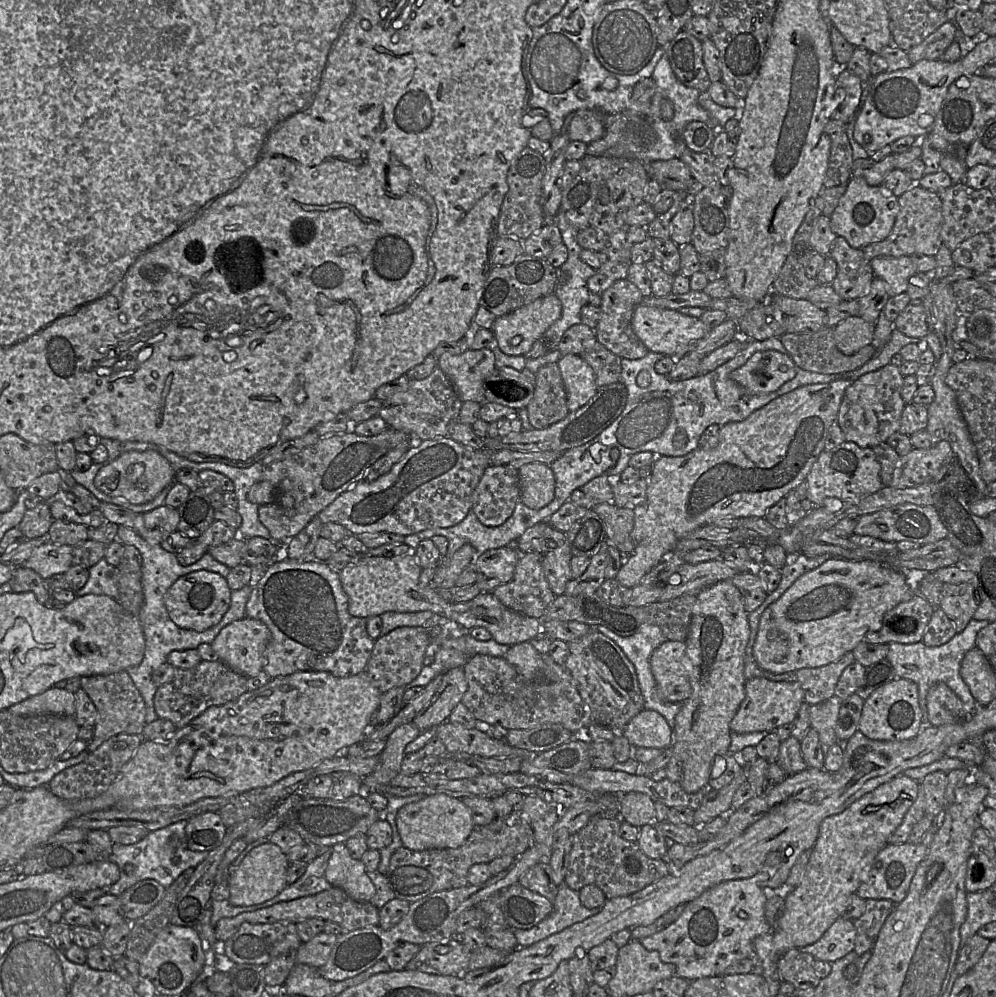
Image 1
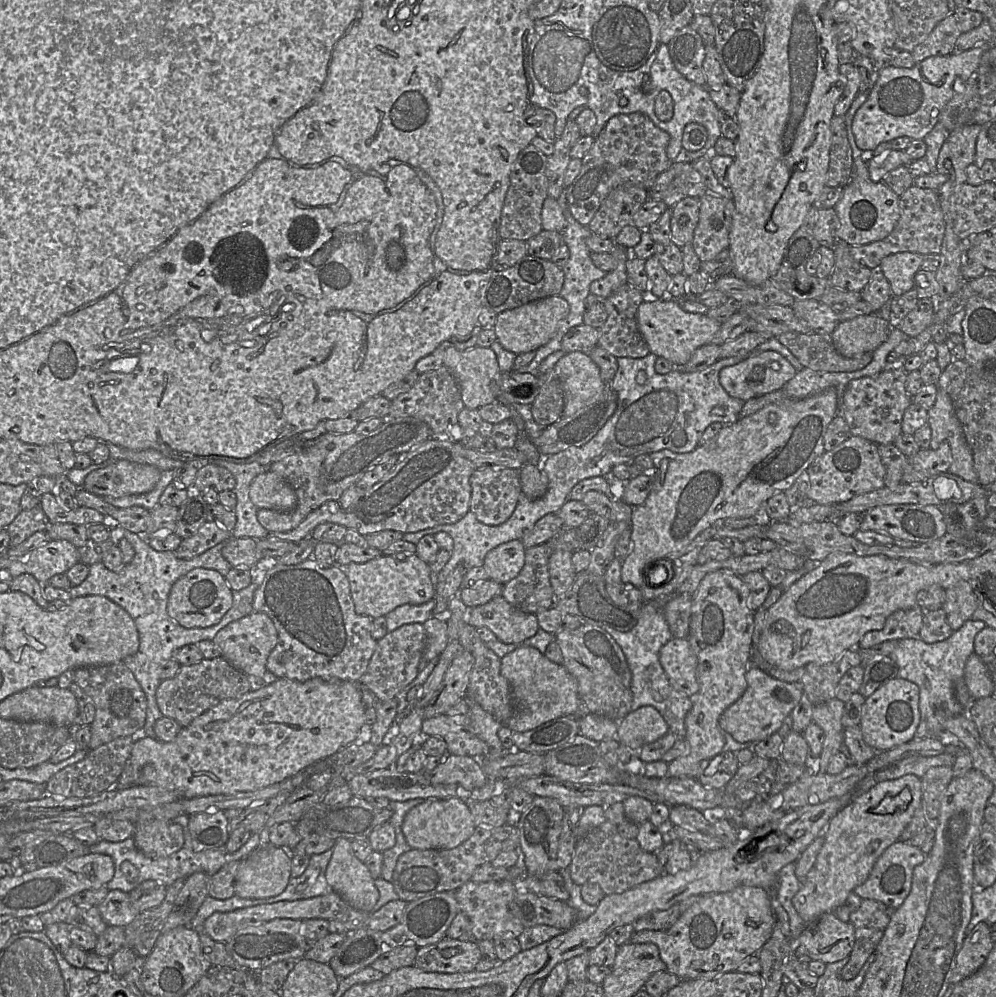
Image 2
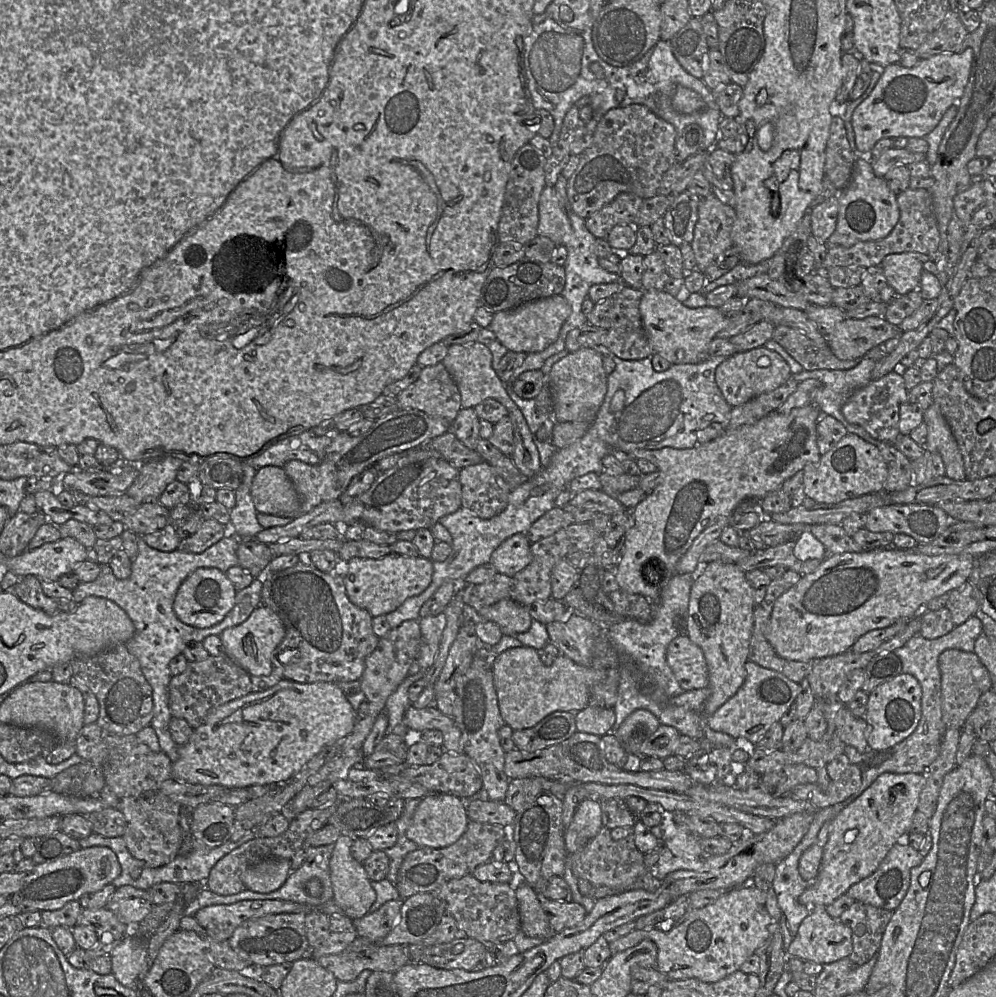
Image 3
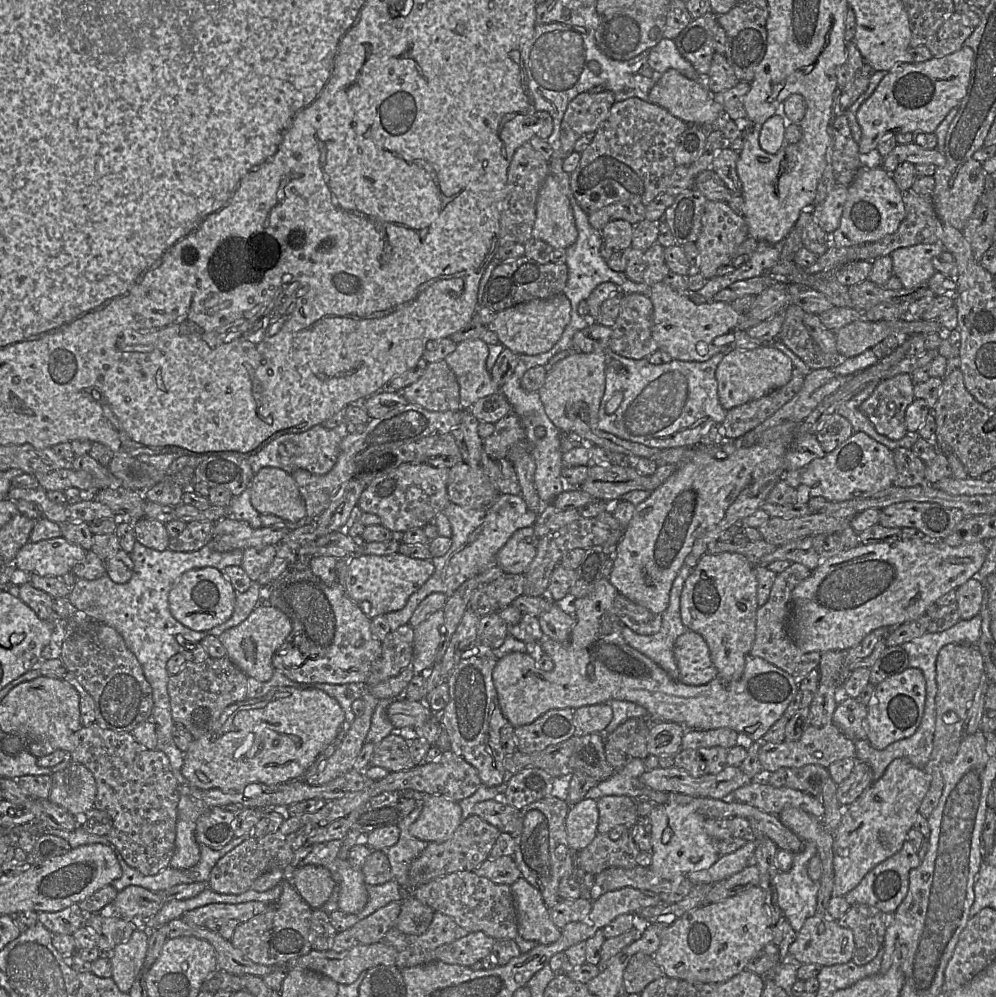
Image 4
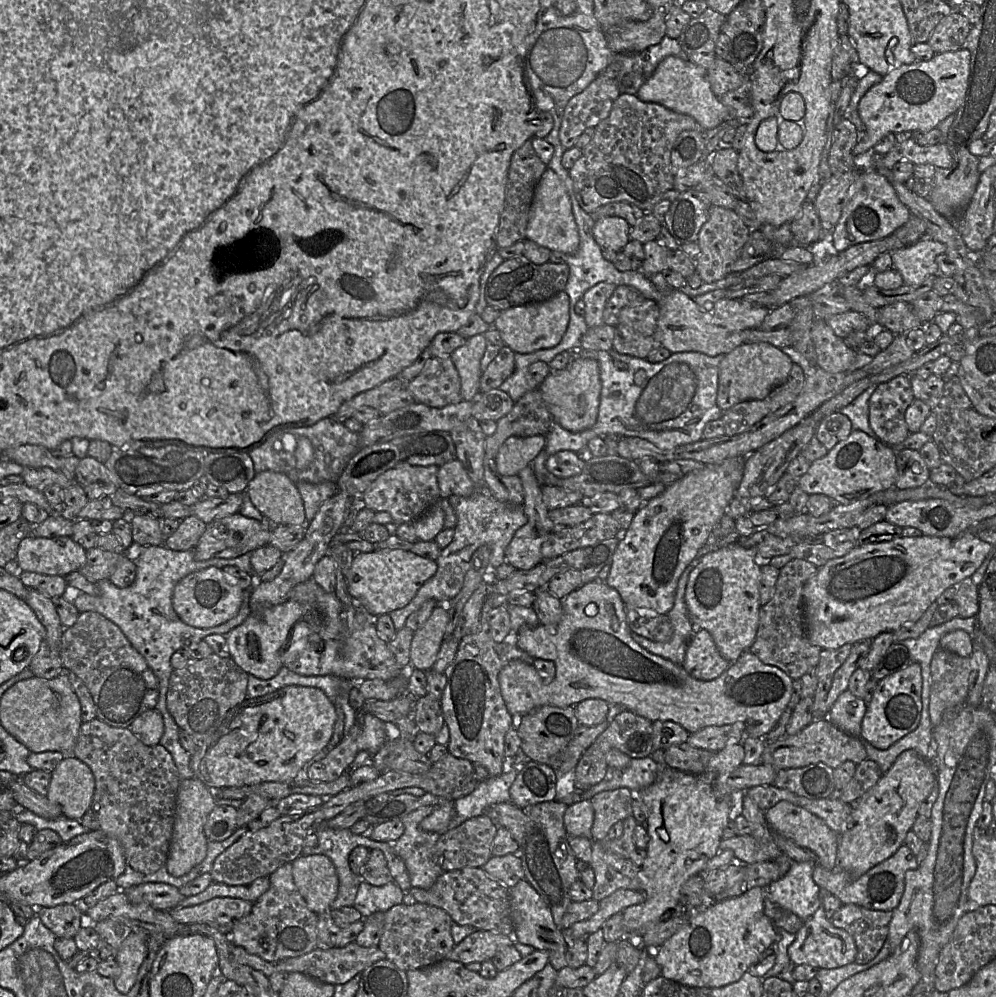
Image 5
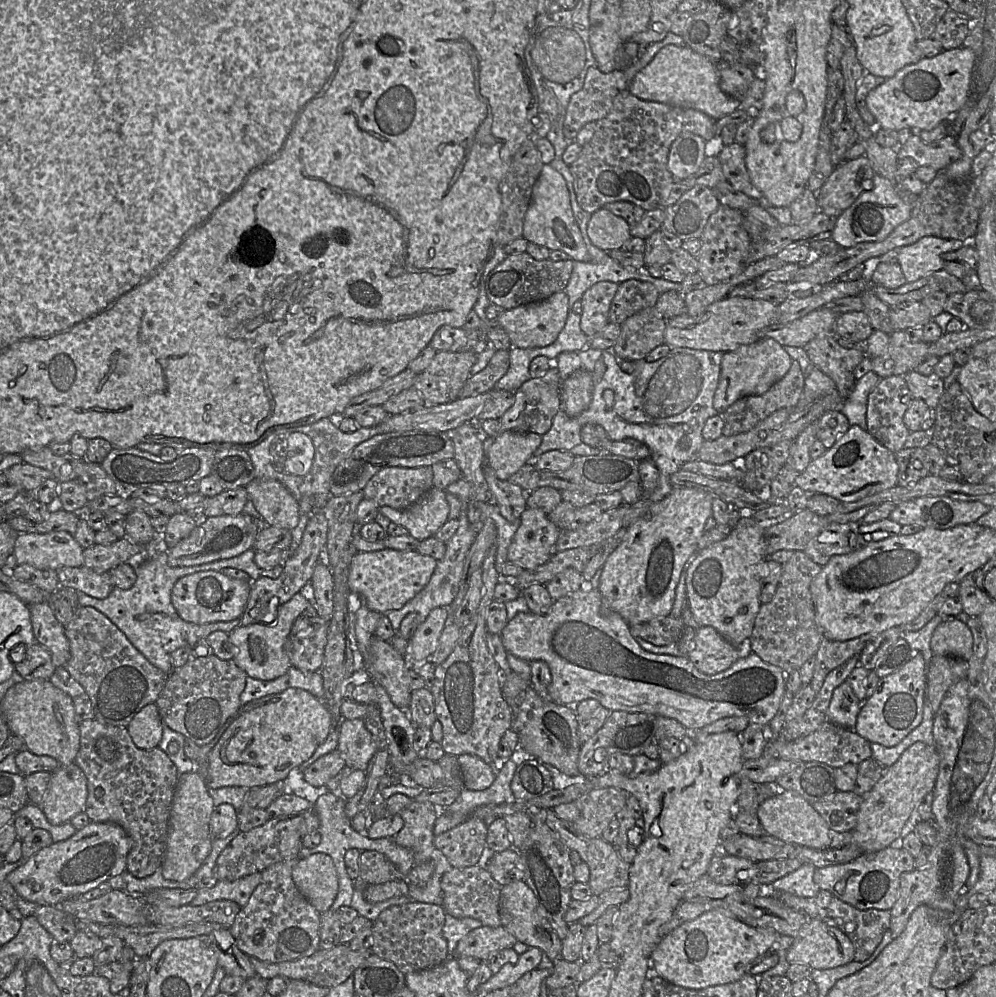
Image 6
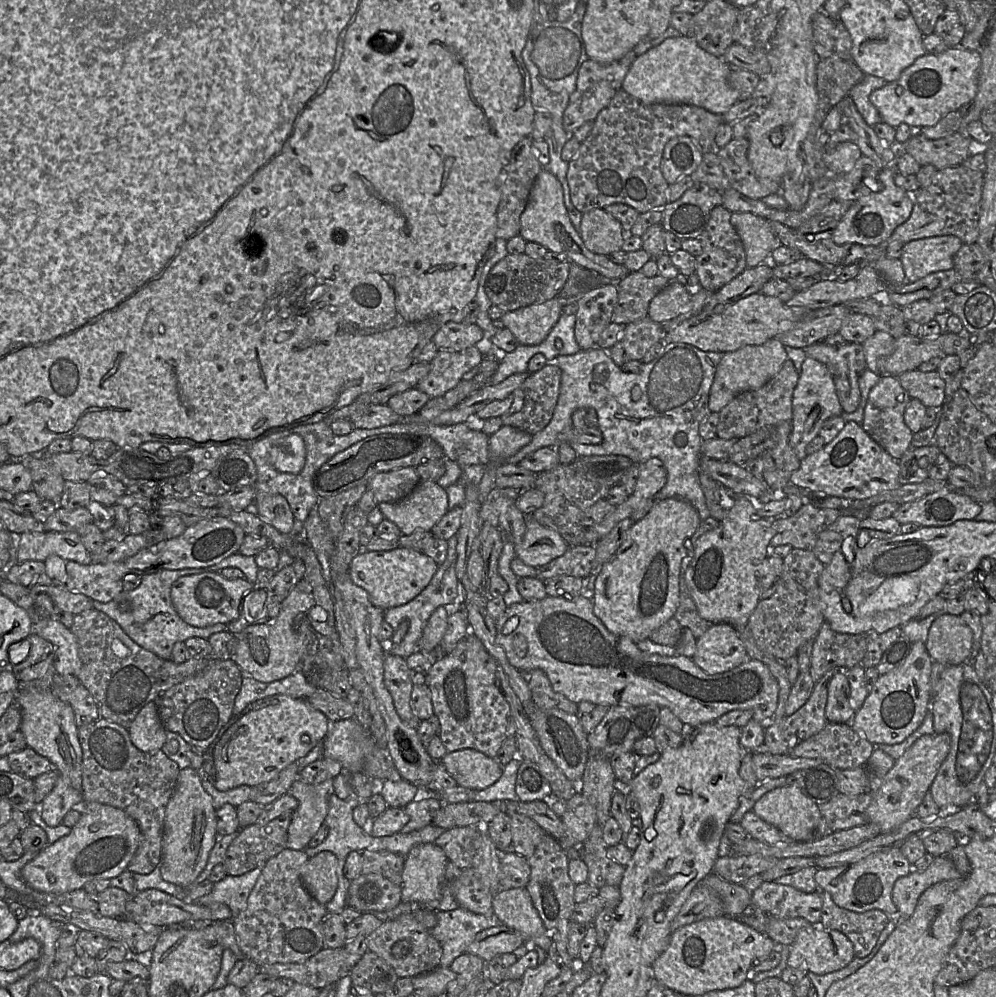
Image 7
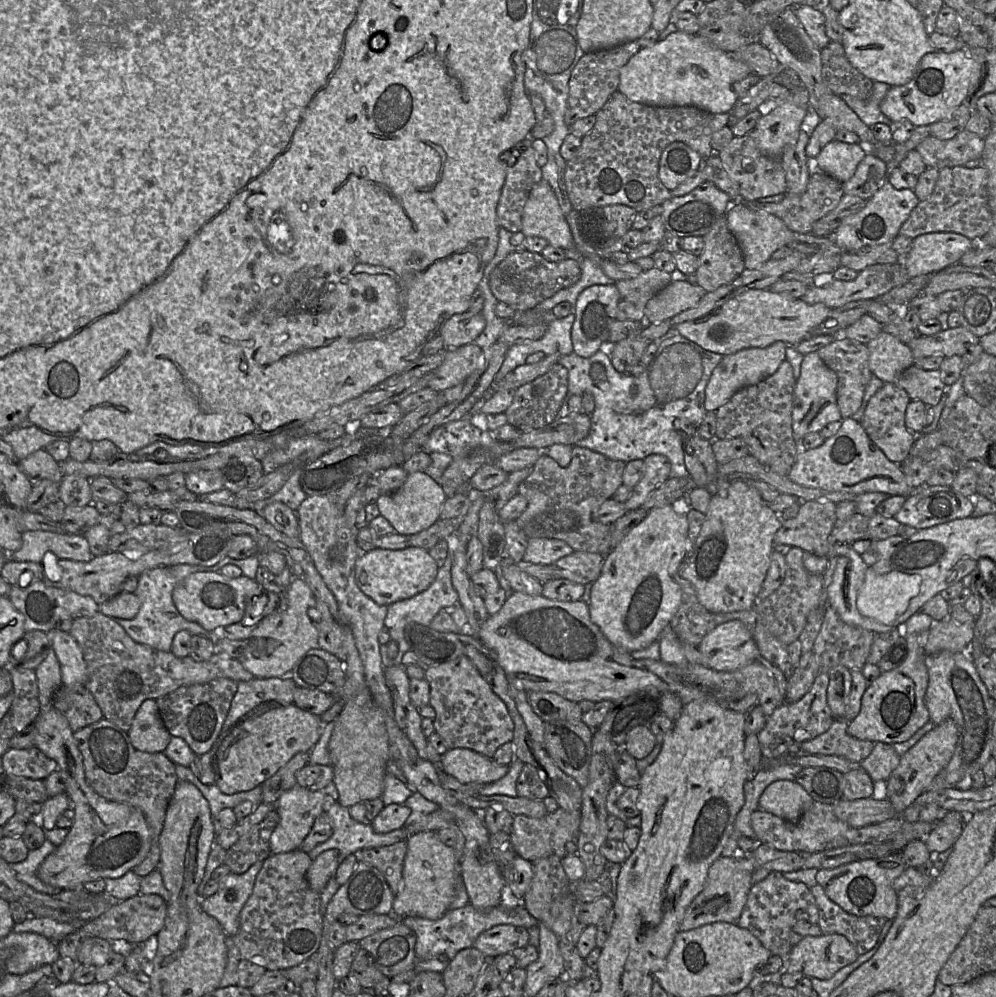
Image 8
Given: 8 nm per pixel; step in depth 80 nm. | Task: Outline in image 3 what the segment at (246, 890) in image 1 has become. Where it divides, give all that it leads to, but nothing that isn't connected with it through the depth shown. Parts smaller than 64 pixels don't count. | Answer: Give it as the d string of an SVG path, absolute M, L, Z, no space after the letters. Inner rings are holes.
M267 858L251 864L243 872L242 882L248 890L267 894L279 889L291 871L290 860Z

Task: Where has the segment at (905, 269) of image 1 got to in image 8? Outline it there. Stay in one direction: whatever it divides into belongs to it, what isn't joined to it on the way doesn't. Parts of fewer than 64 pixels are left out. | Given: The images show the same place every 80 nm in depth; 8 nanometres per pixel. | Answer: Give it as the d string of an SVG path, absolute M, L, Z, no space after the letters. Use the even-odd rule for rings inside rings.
M953 232L923 234L913 239L902 264L909 278L932 275L959 263L960 258L975 244L966 236Z

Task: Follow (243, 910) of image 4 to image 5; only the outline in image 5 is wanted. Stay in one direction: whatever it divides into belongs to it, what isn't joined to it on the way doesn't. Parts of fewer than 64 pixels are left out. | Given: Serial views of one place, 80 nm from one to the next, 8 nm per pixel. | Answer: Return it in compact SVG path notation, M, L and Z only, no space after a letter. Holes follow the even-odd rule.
M214 898L205 903L169 911L179 924L206 924L231 936L234 924L248 915L253 903L236 898Z

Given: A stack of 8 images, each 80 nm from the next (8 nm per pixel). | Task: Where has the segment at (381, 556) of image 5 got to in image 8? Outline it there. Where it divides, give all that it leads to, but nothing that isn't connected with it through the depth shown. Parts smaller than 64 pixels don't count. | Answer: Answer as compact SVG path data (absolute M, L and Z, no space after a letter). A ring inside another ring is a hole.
M408 546L390 550L374 548L359 555L355 581L361 591L378 605L390 605L426 590L435 580L439 566L424 548Z

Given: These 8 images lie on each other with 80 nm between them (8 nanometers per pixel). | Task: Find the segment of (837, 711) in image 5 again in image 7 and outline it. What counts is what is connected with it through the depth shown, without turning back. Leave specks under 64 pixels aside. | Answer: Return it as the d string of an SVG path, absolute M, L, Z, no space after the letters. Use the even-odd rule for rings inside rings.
M840 670L830 680L825 715L831 723L849 723L856 713L850 698L846 671Z

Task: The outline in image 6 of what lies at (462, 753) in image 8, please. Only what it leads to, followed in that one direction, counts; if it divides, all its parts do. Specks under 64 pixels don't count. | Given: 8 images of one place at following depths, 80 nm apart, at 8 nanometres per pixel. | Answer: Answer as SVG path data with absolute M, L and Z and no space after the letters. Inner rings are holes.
M461 754L457 757L464 783L468 790L485 790L494 782L496 769L472 754Z

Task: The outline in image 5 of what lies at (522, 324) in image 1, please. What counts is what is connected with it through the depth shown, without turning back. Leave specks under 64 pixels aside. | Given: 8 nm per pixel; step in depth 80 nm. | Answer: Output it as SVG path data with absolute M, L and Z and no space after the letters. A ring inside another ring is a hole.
M560 291L550 299L519 305L500 312L492 323L508 347L515 353L527 354L537 350L555 347L567 330L570 319L570 299L565 291Z

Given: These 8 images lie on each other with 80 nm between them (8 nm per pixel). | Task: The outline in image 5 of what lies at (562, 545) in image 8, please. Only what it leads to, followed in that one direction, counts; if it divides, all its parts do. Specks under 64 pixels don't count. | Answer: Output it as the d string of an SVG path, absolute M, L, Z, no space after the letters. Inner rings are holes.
M531 465L518 473L524 490L523 511L527 516L527 523L519 528L505 550L505 561L516 570L530 570L543 561L541 547L549 535L556 529L548 516L548 509L542 498L541 488Z

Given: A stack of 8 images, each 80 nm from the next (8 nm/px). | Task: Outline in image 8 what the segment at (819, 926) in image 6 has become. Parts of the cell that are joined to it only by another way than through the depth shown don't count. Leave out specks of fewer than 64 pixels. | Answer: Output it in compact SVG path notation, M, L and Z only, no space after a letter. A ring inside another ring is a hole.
M843 935L806 936L789 954L787 973L803 973L807 978L828 980L860 955Z

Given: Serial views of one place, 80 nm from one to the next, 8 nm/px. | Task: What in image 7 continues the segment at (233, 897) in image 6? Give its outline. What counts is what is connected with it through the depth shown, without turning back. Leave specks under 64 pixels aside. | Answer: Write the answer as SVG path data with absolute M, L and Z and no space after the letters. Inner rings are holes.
M257 867L240 876L227 875L213 885L212 891L200 897L195 903L199 906L210 906L213 903L227 905L232 912L232 921L247 905L262 868Z

